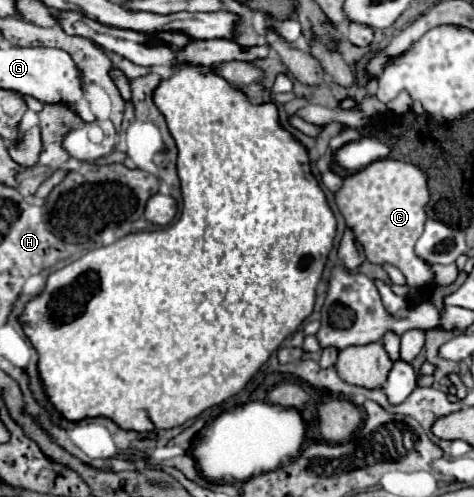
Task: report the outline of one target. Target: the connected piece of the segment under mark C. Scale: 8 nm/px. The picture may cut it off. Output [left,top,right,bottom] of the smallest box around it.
[334,160,432,299]

